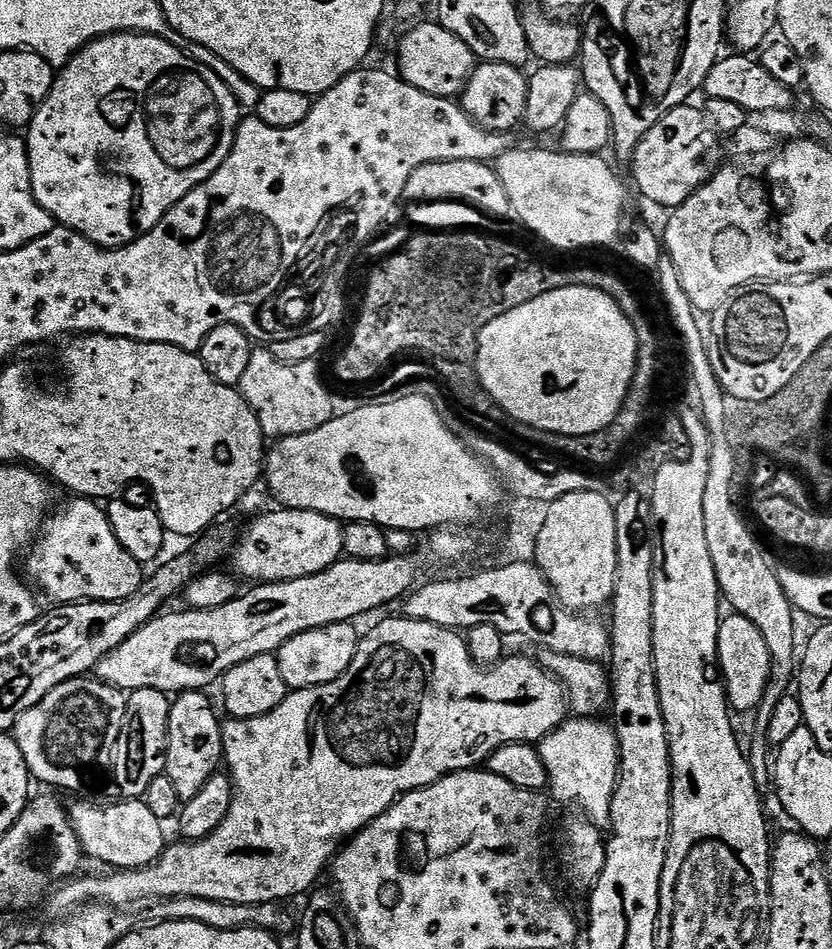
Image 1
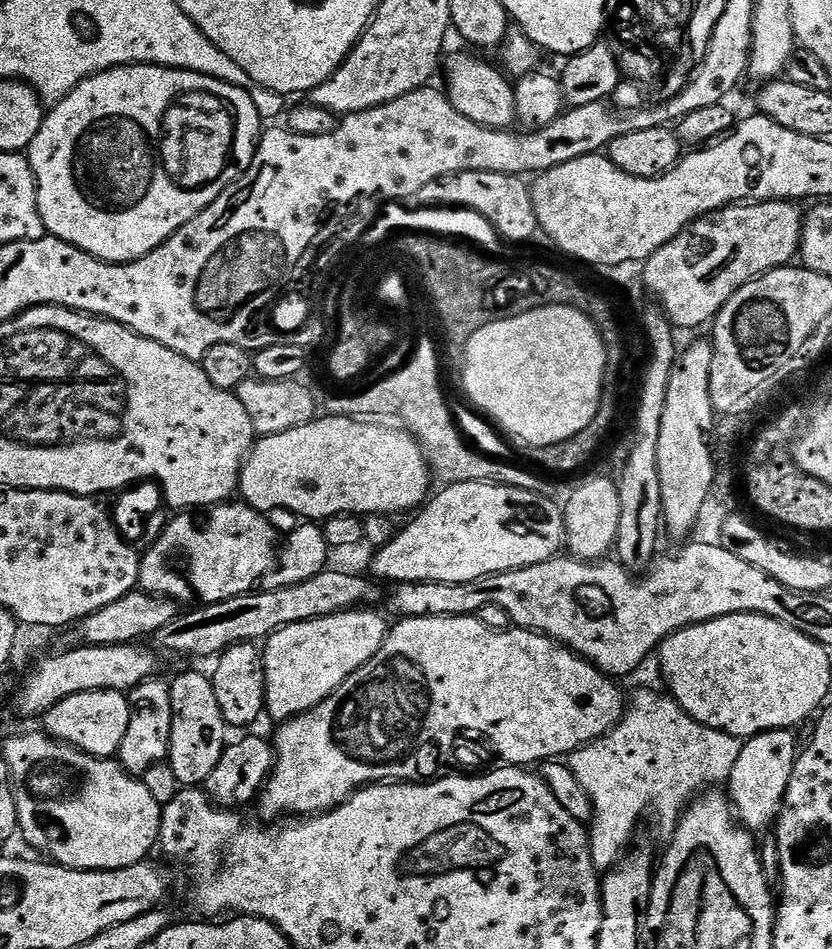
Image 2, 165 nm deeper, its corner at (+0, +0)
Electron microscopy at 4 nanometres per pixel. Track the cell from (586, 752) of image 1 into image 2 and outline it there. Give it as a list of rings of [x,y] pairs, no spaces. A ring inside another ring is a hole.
[[[638,689],[627,701],[624,715],[607,734],[582,746],[566,760],[592,803],[592,861],[601,874],[611,872],[624,859],[633,843],[636,823],[644,815],[665,834],[675,832],[684,809],[709,786],[719,785],[716,783],[728,777],[734,762],[738,762],[741,737],[699,724],[677,700],[661,692]]]

